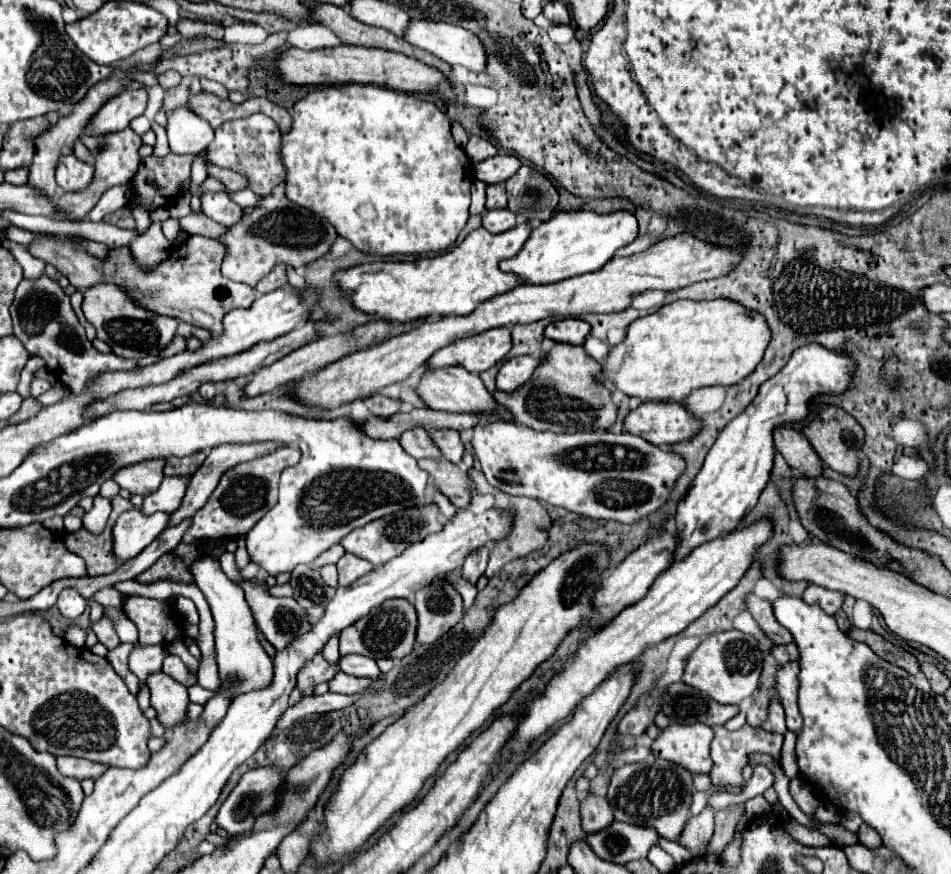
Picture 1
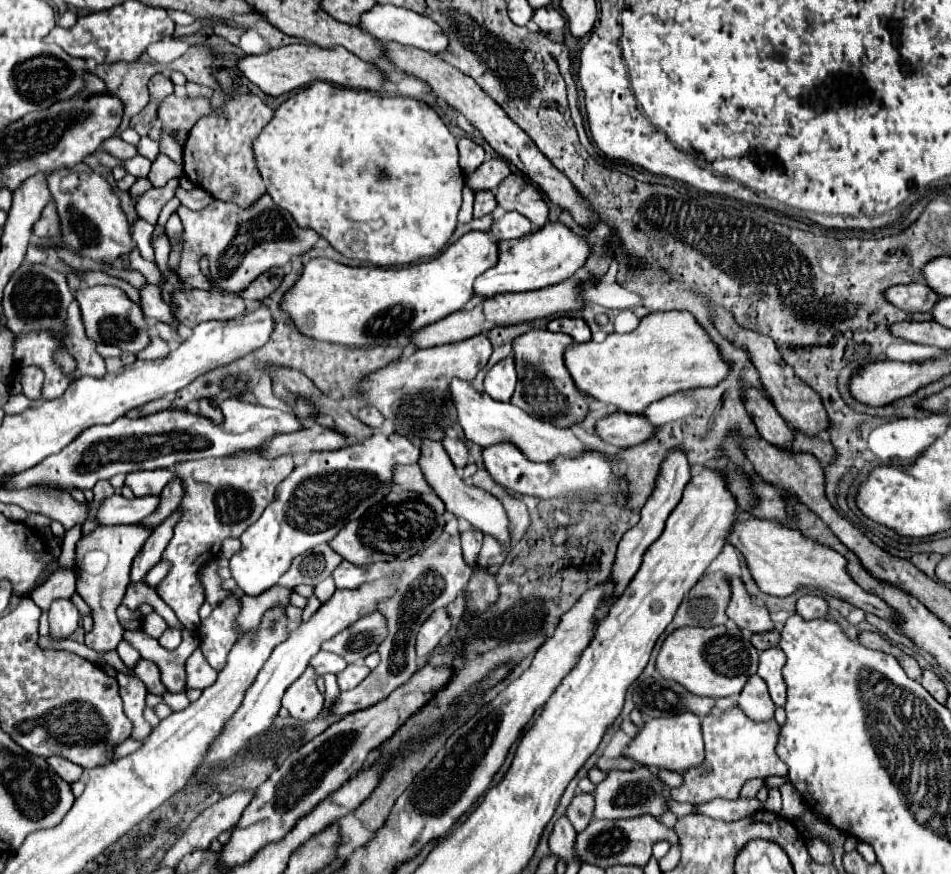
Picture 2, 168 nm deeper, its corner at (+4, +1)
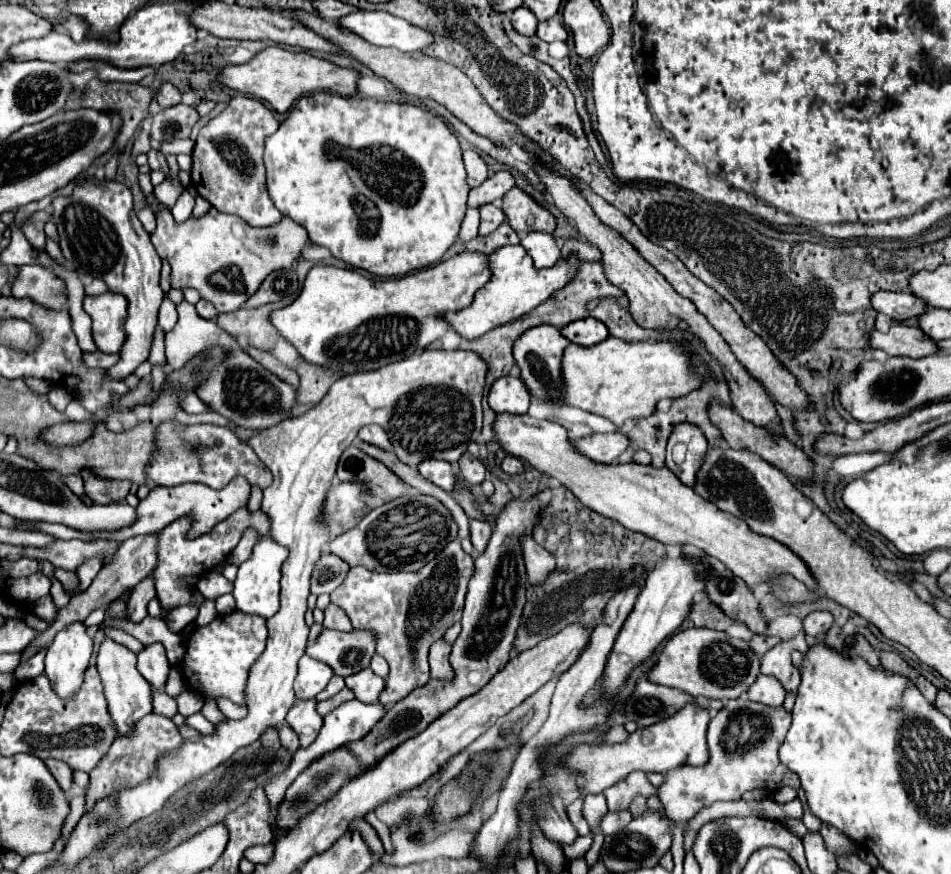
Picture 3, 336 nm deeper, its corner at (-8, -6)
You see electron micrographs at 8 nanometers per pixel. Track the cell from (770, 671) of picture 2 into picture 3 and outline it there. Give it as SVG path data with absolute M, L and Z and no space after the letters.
M798 634L786 642L770 648L760 660L760 672L776 676L788 692L796 692L800 686L800 668L792 662L792 652L808 652L804 634Z

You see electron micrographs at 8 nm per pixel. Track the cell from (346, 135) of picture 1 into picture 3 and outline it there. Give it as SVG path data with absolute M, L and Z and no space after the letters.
M314 92L314 94L302 96L294 104L294 108L288 112L288 116L280 124L280 128L272 136L266 138L264 164L266 164L266 172L268 172L268 194L274 202L274 206L284 216L292 218L296 224L304 226L312 244L328 248L334 258L340 258L354 268L368 270L374 276L384 276L384 278L404 276L408 272L438 264L440 258L444 256L444 252L456 242L460 222L466 214L466 200L468 200L470 186L466 184L462 150L460 150L456 136L450 132L450 128L438 116L434 116L432 112L422 110L418 106L406 104L406 102L380 102L380 100L372 100L372 98L360 100L358 96L336 96L330 92Z

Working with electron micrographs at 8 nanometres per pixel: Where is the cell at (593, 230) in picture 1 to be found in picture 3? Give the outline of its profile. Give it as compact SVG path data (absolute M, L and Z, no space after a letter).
M518 244L518 246L502 246L502 248L494 250L488 256L488 268L490 268L492 276L490 276L488 284L482 286L474 294L474 300L468 308L440 314L440 318L444 318L450 324L450 328L456 330L466 340L476 340L476 338L484 336L486 332L490 332L492 328L512 322L512 320L528 314L542 302L546 302L556 290L564 288L566 282L570 282L576 276L578 260L574 256L570 260L564 260L562 264L556 264L552 270L536 270L532 266L532 258Z

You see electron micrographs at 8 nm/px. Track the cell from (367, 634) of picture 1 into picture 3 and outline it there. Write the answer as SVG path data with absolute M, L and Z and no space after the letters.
M324 628L318 640L306 648L306 654L332 668L336 676L350 676L368 668L376 652L376 638L368 632L338 632Z

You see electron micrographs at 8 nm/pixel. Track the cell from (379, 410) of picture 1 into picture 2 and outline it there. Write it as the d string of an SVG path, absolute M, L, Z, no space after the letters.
M372 405L362 407L362 409L360 409L360 413L358 413L358 417L360 417L360 421L362 421L362 423L370 425L372 429L374 429L374 427L380 427L380 425L384 423L384 417L382 417L382 415L380 415L380 411L376 411Z

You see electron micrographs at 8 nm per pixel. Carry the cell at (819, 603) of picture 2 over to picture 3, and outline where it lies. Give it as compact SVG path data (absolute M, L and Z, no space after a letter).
M812 612L804 618L804 632L810 636L822 636L832 626L834 618L830 612Z

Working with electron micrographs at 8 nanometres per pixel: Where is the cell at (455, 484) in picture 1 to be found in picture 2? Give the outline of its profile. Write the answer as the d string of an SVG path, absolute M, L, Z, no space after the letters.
M408 465L408 467L396 467L396 489L404 489L404 491L416 491L420 495L426 493L434 493L430 483L426 481L424 473L420 471L418 465Z

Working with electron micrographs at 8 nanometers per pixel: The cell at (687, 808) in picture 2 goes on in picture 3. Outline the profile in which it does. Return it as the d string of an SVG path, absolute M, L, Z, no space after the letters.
M632 772L624 780L616 782L608 790L604 790L604 796L606 796L606 802L608 802L608 810L612 810L612 812L626 810L628 804L636 796L649 797L651 795L657 796L658 789L646 780L644 772Z

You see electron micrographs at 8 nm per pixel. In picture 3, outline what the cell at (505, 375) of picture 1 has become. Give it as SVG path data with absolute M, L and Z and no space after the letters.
M504 376L496 380L488 392L488 406L494 414L526 414L530 394L520 378Z

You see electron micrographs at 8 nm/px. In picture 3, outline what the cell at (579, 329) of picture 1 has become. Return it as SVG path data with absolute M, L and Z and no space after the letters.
M596 318L574 320L574 322L570 322L568 326L562 328L562 334L570 342L580 344L580 346L592 346L592 344L598 344L598 342L602 342L602 340L606 340L610 336L608 328Z

